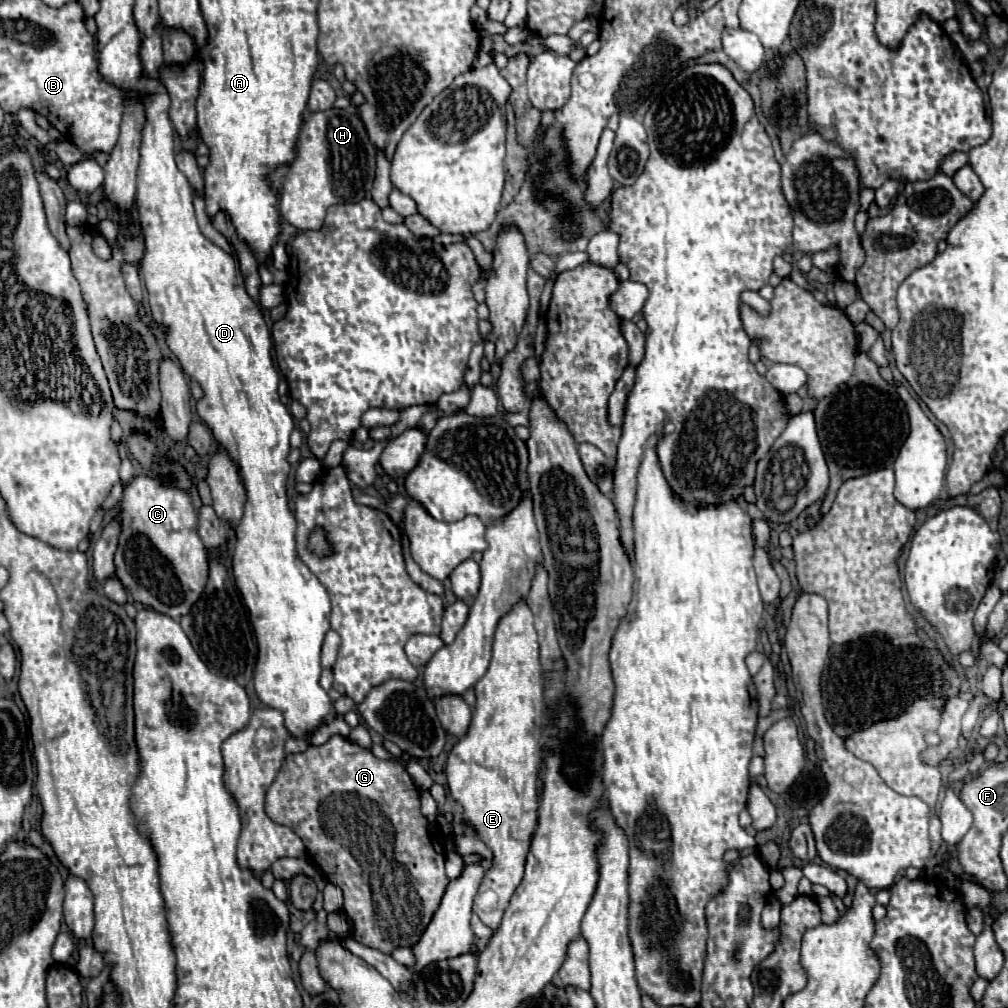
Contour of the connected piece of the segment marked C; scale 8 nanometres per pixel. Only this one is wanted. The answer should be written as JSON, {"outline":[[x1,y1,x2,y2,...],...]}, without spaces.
{"outline":[[136,477,124,487,120,515,122,533,114,555,118,579,136,603,178,621,200,599,208,581,208,553,196,533,196,509,188,491,168,487,154,477]]}

